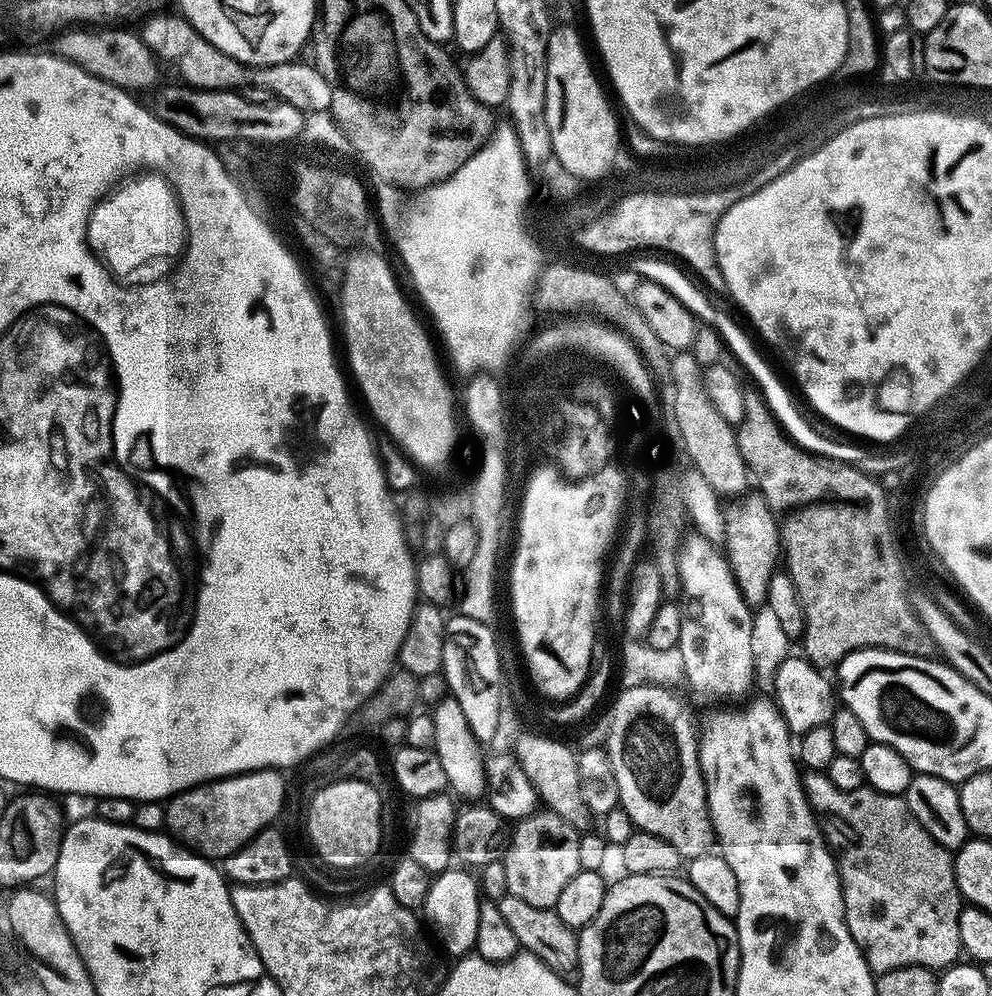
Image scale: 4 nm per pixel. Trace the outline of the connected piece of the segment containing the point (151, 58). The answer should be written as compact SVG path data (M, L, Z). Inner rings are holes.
M119 27L103 30L68 30L59 37L59 55L71 64L77 64L99 80L106 81L126 92L141 94L156 84L160 76L161 65L158 57L146 46L146 42L132 30L121 30ZM157 64L157 65L156 65Z

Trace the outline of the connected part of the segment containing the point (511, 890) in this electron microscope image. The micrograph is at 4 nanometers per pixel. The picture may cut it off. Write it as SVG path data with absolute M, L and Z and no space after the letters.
M537 810L523 820L515 821L513 828L503 855L508 895L522 898L522 902L530 902L530 906L555 908L566 882L582 870L578 862L581 833L577 825L553 812Z

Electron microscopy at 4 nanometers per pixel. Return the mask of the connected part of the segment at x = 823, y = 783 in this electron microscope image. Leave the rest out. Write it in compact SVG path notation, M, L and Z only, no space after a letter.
M805 771L802 787L808 805L816 814L820 831L835 855L836 866L840 869L846 926L860 947L868 969L879 974L898 970L898 966L921 964L943 970L957 963L962 956L958 938L962 897L956 884L954 856L929 834L918 818L914 818L903 796L882 794L867 786L858 790L838 790L823 772Z

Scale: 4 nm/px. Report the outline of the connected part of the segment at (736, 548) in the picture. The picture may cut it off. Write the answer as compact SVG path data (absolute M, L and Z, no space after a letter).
M756 500L742 505L726 520L726 559L736 577L736 583L740 586L740 591L744 593L744 599L752 606L765 603L768 579L777 567L776 559L781 559L782 556L778 521L767 504Z

